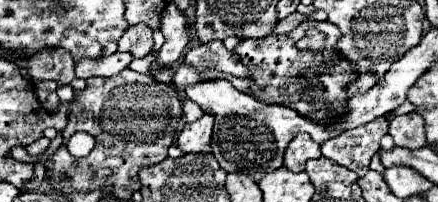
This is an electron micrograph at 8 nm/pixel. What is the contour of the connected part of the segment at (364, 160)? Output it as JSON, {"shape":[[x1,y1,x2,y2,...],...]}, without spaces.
{"shape":[[378,117,372,123,344,131,322,143,322,155,336,165,366,175,370,159,380,151,380,139,388,133,388,119]]}

